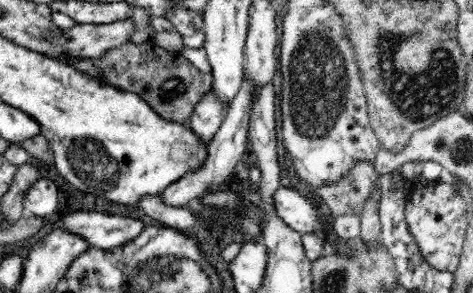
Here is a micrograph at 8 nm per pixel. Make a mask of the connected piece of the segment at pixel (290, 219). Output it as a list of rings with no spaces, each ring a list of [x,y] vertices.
[[[278,187],[273,196],[273,205],[275,213],[296,232],[325,234],[326,222],[323,223],[323,227],[320,225],[317,208],[296,189]]]

